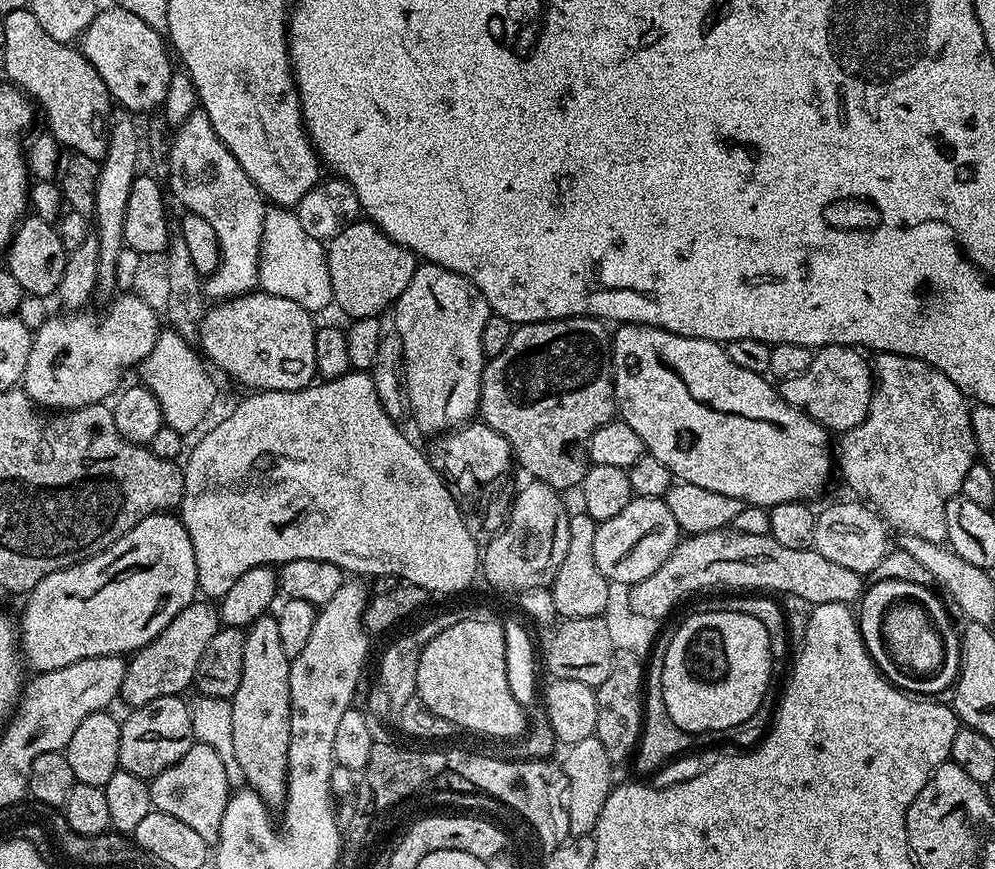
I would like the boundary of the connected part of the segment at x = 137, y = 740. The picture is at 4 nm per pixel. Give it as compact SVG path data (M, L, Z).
M183 695L154 698L154 702L146 702L146 706L131 709L127 713L129 716L123 717L118 738L118 758L123 771L151 781L152 777L162 774L162 770L174 766L174 762L178 762L178 758L182 758L186 750L190 750L195 741L194 726L191 725L192 710L189 701L184 699Z

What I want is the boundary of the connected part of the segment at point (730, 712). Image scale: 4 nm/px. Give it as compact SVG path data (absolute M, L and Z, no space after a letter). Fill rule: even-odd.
M697 610L693 616L679 621L672 646L664 655L664 701L666 714L683 732L724 732L739 728L761 711L760 696L768 692L768 667L774 661L766 626L750 614L737 612L706 612Z

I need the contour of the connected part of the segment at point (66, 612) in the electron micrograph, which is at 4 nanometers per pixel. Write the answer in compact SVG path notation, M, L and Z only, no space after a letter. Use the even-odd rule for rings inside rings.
M156 512L142 518L118 542L106 550L94 554L89 560L78 562L69 568L46 574L27 593L24 613L18 619L18 651L23 663L33 669L33 673L58 670L86 658L99 656L123 657L124 652L134 654L145 648L186 606L190 606L198 596L196 586L196 563L190 536L179 515L172 512Z

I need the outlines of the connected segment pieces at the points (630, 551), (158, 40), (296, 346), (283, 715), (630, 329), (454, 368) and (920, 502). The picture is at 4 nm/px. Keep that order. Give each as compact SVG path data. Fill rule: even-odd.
M637 496L619 514L614 514L614 518L597 523L594 562L598 562L598 570L602 570L613 585L631 586L642 582L642 578L650 578L650 574L670 558L681 539L678 522L674 522L674 514L670 514L670 506L666 506L662 498L655 500Z
M119 6L99 12L90 22L89 28L79 36L78 47L87 60L96 67L102 82L106 82L106 90L121 109L133 114L152 112L155 108L156 111L163 109L167 87L170 86L174 71L173 57L170 55L170 48L165 37L161 33L155 32L146 22L142 22L142 18L138 18L138 14L130 14L125 8Z
M253 290L245 296L213 303L205 311L199 324L198 348L213 369L221 368L248 390L297 392L317 379L314 362L317 325L312 320L313 313L298 306L298 302Z
M265 614L259 616L253 624L249 624L244 632L244 645L242 646L242 682L238 682L238 690L230 698L233 714L231 715L231 729L233 730L234 756L238 760L244 775L244 783L252 791L257 792L269 809L276 810L288 798L288 755L290 754L290 657L286 650L282 650L282 638L278 634L278 622L275 615Z
M622 324L619 325L611 333L610 336L610 347L612 350L612 381L614 382L614 394L616 395L616 410L619 419L626 422L626 426L630 426L630 430L634 430L634 434L638 434L638 438L642 438L644 443L645 453L654 458L658 458L658 462L662 462L662 466L666 466L666 470L672 472L673 477L677 481L683 482L685 484L693 484L694 486L702 486L706 490L715 490L718 494L726 494L730 498L738 498L744 505L757 504L759 508L771 509L774 506L778 506L782 502L794 502L795 500L801 502L811 501L811 496L816 496L824 487L828 484L828 475L834 472L834 444L832 444L828 439L830 439L830 433L828 429L823 428L820 423L816 420L811 420L810 417L804 412L799 412L794 406L790 406L779 394L779 391L774 387L773 381L771 379L765 378L764 376L759 376L758 374L750 374L750 370L742 370L742 366L736 365L734 362L730 362L730 354L726 354L724 349L724 344L714 341L714 340L703 340L702 338L694 338L693 336L679 336L673 332L667 332L661 328L655 328L649 324Z
M421 263L410 278L410 286L396 299L395 335L402 342L402 379L406 408L412 420L428 435L435 438L471 421L480 407L480 383L486 357L482 350L482 330L486 327L490 309L486 298L466 277L454 274L437 264Z
M882 352L875 359L874 380L876 385L870 402L870 410L867 418L854 430L845 432L839 437L838 472L844 475L845 482L860 495L857 497L861 501L867 502L875 511L879 512L889 529L896 531L897 528L897 533L914 534L918 538L926 538L935 544L944 544L948 538L946 534L946 502L950 502L954 497L961 495L962 478L966 478L966 470L970 470L970 466L977 463L978 460L969 401L958 390L958 386L954 386L954 382L950 382L950 378L946 378L946 374L942 374L934 366L930 366L918 358L899 356L893 352Z

